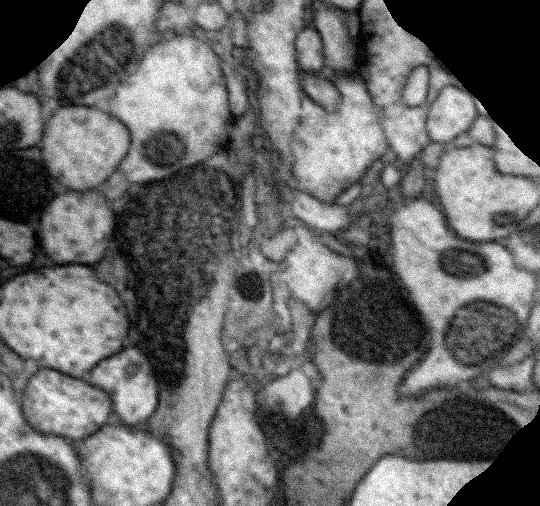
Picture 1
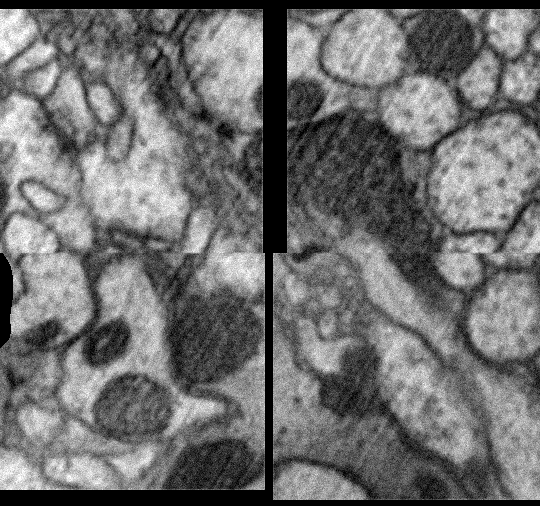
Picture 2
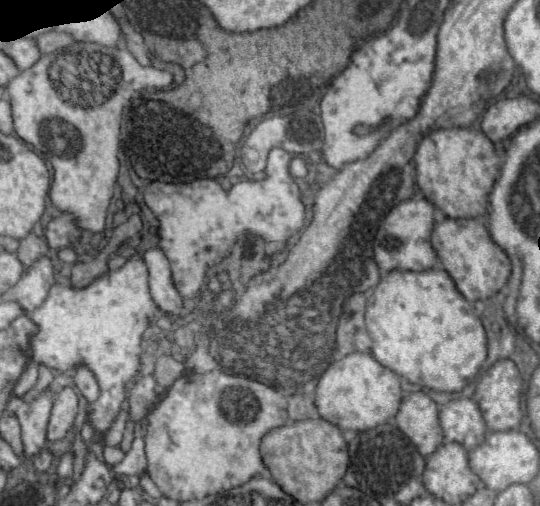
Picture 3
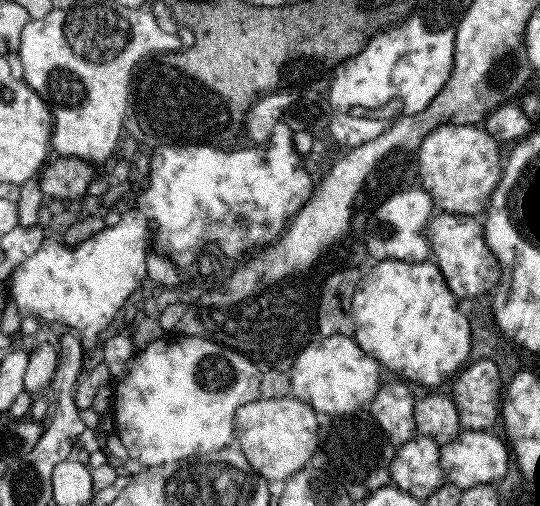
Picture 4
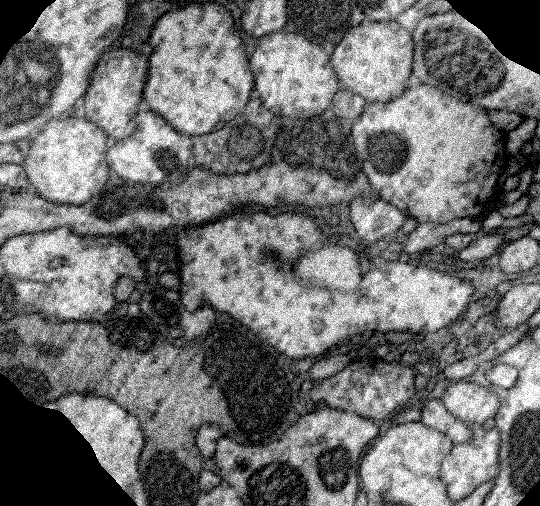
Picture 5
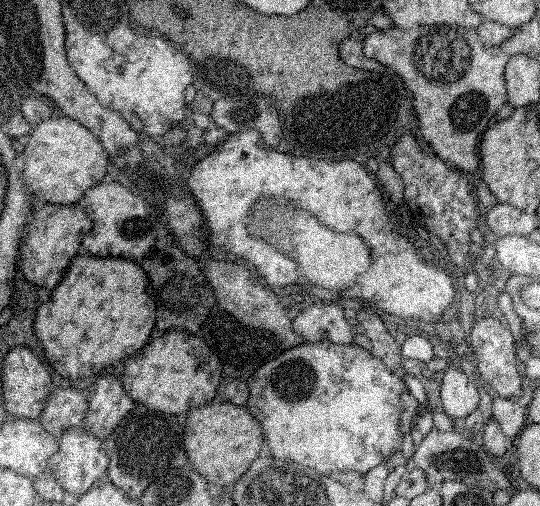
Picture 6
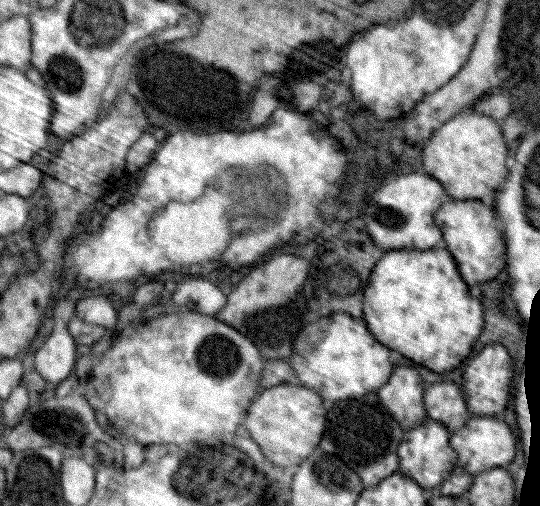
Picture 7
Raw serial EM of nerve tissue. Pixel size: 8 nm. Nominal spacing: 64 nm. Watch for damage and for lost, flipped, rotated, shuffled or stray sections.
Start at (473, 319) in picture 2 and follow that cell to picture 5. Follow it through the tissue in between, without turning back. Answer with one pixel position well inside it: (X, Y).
(67, 164)

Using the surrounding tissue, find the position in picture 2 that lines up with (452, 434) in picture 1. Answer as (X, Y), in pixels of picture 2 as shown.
(218, 473)

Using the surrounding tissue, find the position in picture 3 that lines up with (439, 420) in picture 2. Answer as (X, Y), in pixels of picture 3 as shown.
(386, 67)

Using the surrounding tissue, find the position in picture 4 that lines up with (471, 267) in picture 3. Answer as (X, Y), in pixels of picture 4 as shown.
(463, 263)

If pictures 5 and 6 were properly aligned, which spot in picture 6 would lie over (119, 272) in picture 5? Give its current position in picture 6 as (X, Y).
(175, 111)

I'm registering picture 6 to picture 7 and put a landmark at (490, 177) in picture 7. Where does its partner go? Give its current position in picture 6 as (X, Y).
(38, 181)

